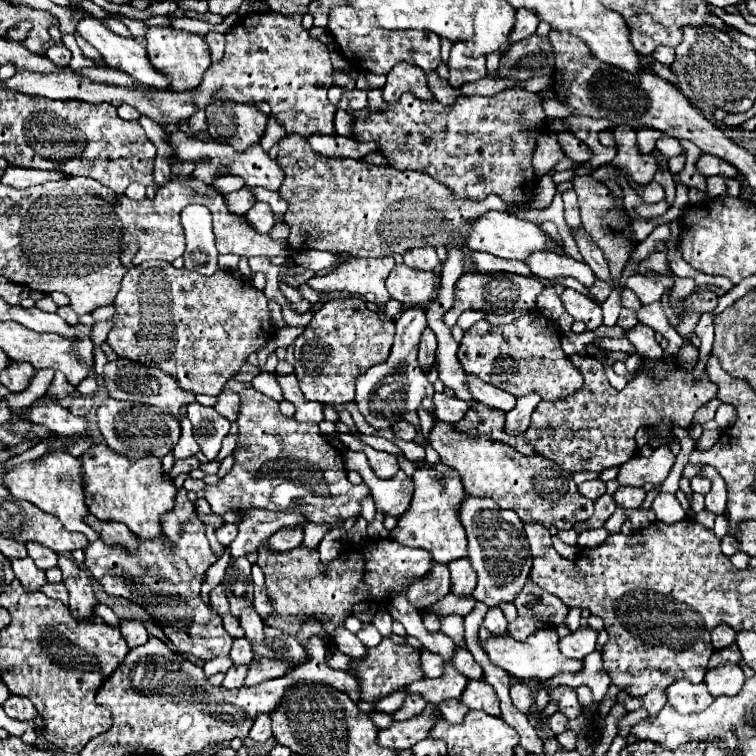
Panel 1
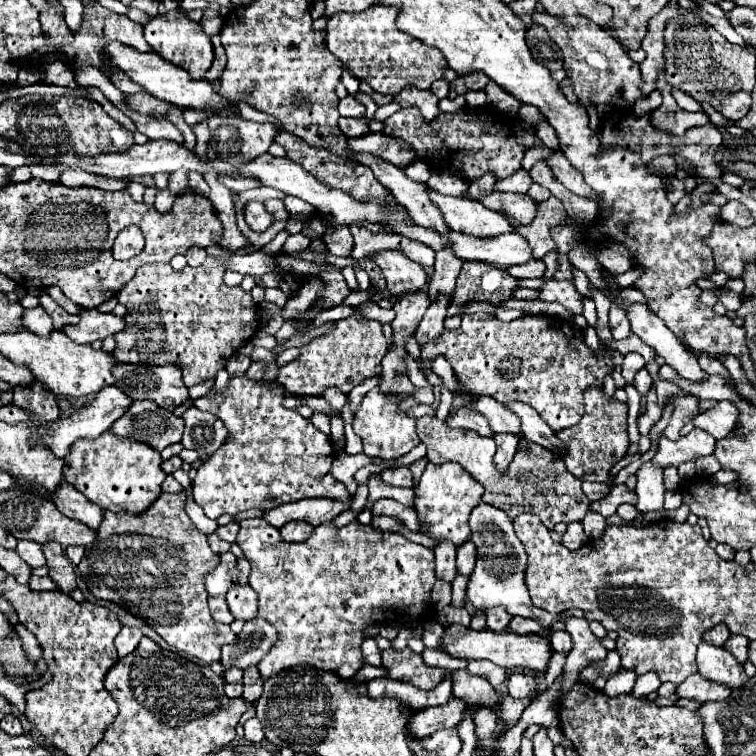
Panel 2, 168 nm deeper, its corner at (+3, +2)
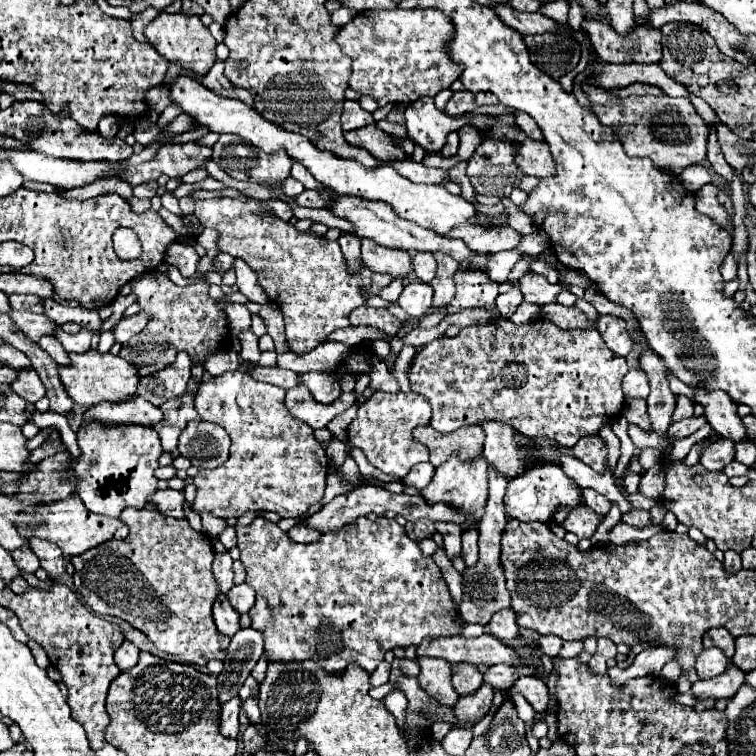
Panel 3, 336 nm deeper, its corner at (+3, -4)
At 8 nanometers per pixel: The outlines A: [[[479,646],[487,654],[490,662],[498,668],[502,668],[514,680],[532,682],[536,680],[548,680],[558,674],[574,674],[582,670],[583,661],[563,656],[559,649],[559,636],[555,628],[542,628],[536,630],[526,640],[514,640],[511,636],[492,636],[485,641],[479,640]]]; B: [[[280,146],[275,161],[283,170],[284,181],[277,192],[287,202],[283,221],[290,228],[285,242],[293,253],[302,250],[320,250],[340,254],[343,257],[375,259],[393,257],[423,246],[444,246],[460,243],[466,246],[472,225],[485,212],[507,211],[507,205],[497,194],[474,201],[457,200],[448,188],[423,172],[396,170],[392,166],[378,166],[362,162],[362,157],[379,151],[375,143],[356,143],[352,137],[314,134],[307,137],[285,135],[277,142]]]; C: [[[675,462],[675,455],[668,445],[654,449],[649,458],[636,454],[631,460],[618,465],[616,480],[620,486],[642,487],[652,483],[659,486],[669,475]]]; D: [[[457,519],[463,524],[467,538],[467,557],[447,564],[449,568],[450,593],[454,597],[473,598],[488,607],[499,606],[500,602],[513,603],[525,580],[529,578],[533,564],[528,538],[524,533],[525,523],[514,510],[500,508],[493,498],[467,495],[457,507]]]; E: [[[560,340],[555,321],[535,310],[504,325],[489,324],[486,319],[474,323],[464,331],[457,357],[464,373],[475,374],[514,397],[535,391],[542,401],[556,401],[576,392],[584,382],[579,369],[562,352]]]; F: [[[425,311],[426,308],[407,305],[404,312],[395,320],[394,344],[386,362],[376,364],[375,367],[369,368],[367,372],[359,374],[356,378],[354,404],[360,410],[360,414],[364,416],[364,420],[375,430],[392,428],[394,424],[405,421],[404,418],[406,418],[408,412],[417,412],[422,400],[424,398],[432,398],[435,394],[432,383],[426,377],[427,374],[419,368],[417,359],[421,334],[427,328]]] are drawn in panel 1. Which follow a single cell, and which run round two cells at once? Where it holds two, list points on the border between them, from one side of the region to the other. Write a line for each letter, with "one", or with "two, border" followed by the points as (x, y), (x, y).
A: one
B: two, border (305, 137), (304, 142), (317, 154), (360, 159)
C: one
D: two, border (468, 557), (468, 562), (476, 575), (476, 585), (472, 593), (473, 597)
E: one
F: one

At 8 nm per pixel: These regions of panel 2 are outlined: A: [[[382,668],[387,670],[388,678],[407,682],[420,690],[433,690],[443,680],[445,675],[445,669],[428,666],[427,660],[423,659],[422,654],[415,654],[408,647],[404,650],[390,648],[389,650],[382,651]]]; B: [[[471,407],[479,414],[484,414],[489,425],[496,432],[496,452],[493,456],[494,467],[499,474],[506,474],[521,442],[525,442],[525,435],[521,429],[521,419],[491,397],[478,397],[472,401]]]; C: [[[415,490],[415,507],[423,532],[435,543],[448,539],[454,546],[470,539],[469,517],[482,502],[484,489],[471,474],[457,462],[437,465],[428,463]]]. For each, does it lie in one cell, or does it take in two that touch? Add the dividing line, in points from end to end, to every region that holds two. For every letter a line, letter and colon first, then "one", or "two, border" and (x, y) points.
A: one
B: two, border (496, 433), (513, 433), (521, 441)
C: one

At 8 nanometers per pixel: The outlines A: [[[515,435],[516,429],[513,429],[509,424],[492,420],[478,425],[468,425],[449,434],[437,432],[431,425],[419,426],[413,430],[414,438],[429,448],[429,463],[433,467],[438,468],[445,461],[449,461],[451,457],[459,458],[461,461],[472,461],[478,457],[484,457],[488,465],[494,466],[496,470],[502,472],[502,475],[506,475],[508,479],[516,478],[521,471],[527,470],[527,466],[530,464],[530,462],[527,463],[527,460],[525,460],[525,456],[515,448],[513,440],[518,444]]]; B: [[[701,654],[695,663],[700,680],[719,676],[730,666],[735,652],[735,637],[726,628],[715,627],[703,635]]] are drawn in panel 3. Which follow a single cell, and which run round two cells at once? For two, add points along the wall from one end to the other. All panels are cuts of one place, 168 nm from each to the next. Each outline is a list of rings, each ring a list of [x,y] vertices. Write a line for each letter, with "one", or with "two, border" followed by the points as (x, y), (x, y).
A: two, border (478, 424), (484, 434), (482, 456)
B: two, border (704, 648), (718, 647), (729, 659)

